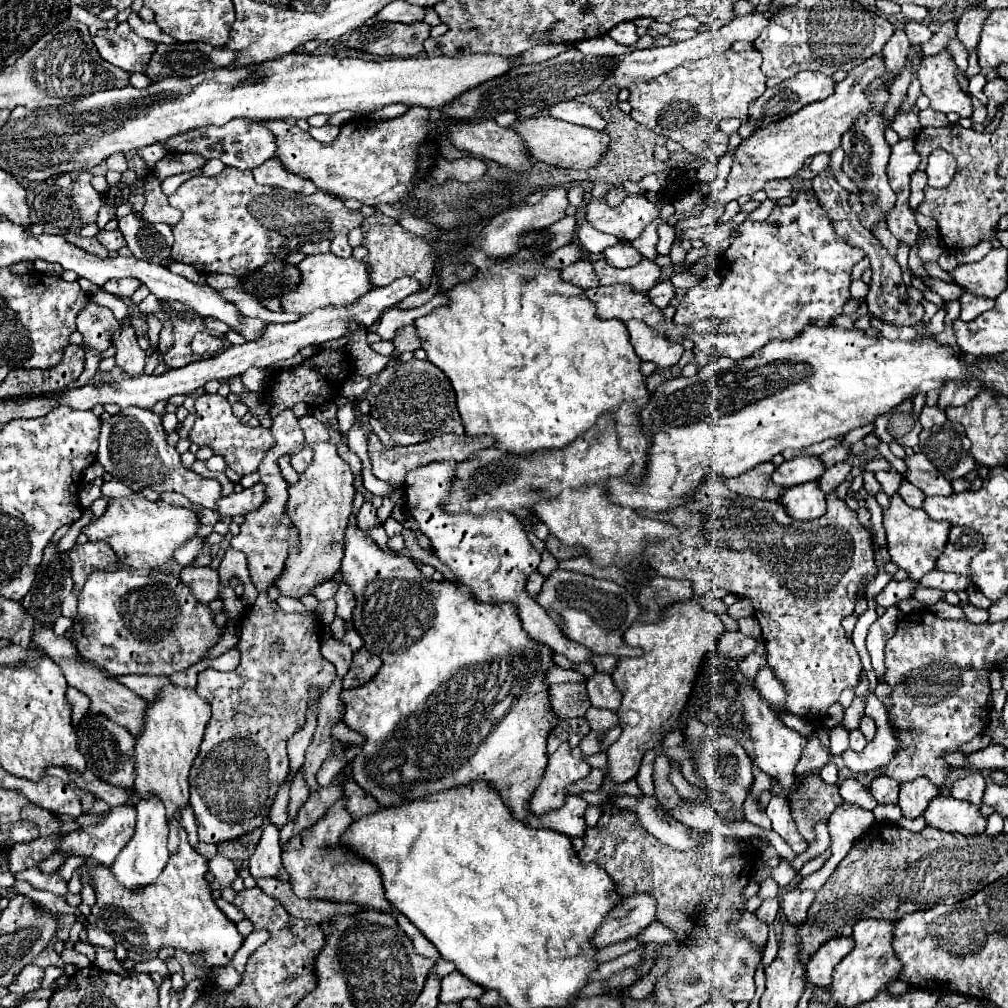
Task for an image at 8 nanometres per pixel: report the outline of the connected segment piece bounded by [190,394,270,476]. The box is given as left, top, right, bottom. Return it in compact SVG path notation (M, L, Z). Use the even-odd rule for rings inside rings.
M202 394L196 398L196 424L194 434L190 434L190 442L200 446L210 446L214 454L224 456L226 462L230 462L230 468L240 474L252 474L258 470L258 462L262 460L262 454L266 446L270 446L270 432L264 426L252 428L250 424L244 424L242 418L232 414L230 402L218 394Z

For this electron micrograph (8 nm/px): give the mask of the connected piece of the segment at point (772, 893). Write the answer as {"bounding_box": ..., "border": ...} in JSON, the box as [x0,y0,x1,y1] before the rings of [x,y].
{"bounding_box":[758,876,778,900],"border":[[[770,876],[770,878],[766,878],[766,880],[762,880],[760,882],[760,890],[758,890],[758,898],[762,898],[762,900],[766,900],[766,898],[776,898],[778,896],[778,884],[774,882],[774,878]]]}

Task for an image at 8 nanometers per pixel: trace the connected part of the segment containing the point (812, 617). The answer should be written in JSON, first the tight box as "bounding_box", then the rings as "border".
{"bounding_box":[638,476,878,726],"border":[[[712,476],[700,484],[690,500],[676,508],[654,514],[638,510],[642,516],[674,524],[680,530],[678,538],[654,544],[646,550],[656,574],[690,580],[694,584],[694,594],[708,594],[714,588],[726,588],[736,596],[752,600],[756,610],[754,616],[760,622],[766,644],[768,666],[776,672],[776,678],[784,682],[788,694],[788,712],[812,720],[816,726],[820,726],[826,718],[828,708],[838,700],[842,688],[858,684],[862,672],[860,656],[852,640],[846,638],[840,622],[854,612],[862,580],[872,582],[878,574],[872,552],[872,536],[858,522],[856,512],[848,508],[846,502],[838,500],[834,492],[828,494],[826,502],[828,510],[824,516],[814,520],[794,520],[786,514],[782,504],[774,500],[736,496],[724,486],[722,478]]]}

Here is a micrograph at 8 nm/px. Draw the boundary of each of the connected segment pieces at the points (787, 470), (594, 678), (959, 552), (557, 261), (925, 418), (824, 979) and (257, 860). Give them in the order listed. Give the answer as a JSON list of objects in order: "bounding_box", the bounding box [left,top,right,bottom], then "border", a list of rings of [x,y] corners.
[{"bounding_box":[772,456,824,488],"border":[[[802,456],[802,458],[786,460],[782,466],[778,466],[772,474],[772,480],[780,488],[790,488],[790,486],[816,480],[822,476],[822,472],[824,472],[824,466],[818,456],[810,456],[810,458]]]},{"bounding_box":[586,672,620,710],"border":[[[594,672],[586,680],[586,686],[588,686],[588,698],[590,698],[592,706],[608,708],[608,710],[616,710],[618,708],[618,702],[620,702],[618,688],[614,686],[610,674]]]},{"bounding_box":[936,528,982,574],"border":[[[952,528],[944,552],[936,560],[936,570],[970,574],[970,558],[982,548],[980,534],[970,528]]]},{"bounding_box":[542,244,582,270],"border":[[[568,244],[568,246],[562,246],[562,248],[558,248],[556,252],[548,254],[548,256],[544,258],[542,264],[544,264],[546,268],[562,270],[562,268],[570,266],[570,262],[578,262],[580,258],[582,258],[582,254],[580,254],[580,246],[576,246],[576,244]]]},{"bounding_box":[920,406,946,430],"border":[[[924,406],[922,414],[920,414],[920,424],[924,430],[930,430],[934,426],[942,426],[946,422],[946,414],[942,410],[938,410],[936,406],[934,408],[928,408]]]},{"bounding_box":[806,938,854,988],"border":[[[834,938],[826,944],[822,944],[808,960],[806,964],[806,980],[826,988],[830,984],[832,978],[832,970],[834,966],[840,962],[840,958],[844,958],[854,946],[852,938]]]},{"bounding_box":[250,822,288,880],"border":[[[268,822],[264,826],[264,832],[260,836],[260,842],[254,850],[254,854],[250,856],[250,874],[254,878],[262,878],[262,876],[274,876],[274,878],[282,878],[288,880],[288,874],[282,866],[280,860],[280,828],[272,822]]]}]

